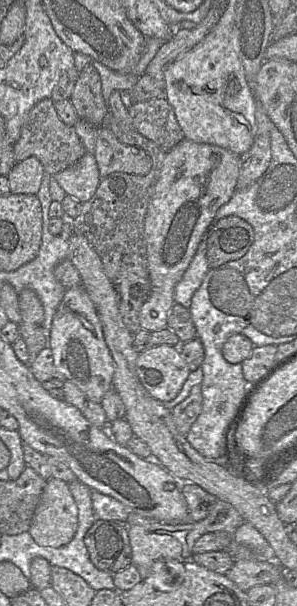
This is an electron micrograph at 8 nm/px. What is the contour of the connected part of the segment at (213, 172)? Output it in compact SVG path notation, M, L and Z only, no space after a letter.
M184 138L166 152L162 169L154 186L144 222L147 268L151 292L139 312L142 329L156 331L167 327L168 315L174 305L174 291L192 261L199 243L210 226L217 210L227 203L236 191L240 155L228 149L207 143L197 143Z

